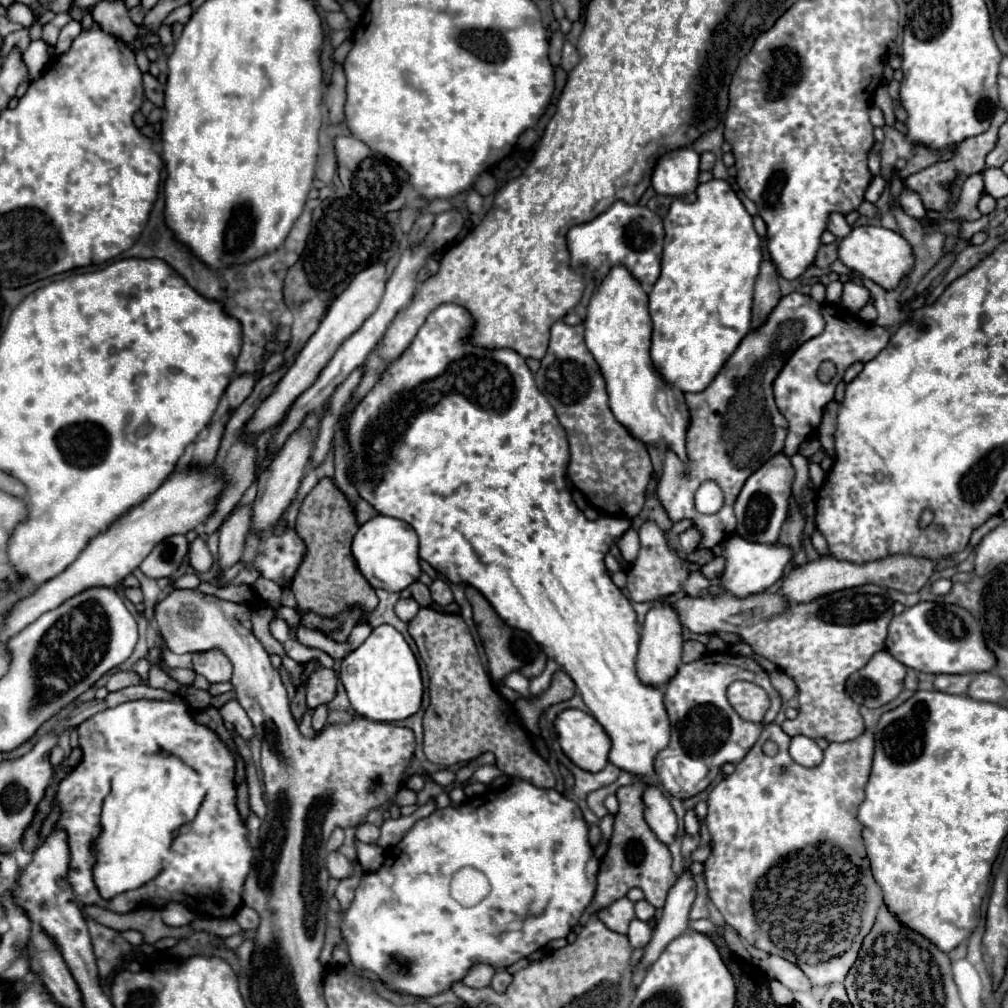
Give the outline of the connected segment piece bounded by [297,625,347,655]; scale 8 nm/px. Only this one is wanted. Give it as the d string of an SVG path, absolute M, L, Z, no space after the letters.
M299 625L297 629L297 639L307 645L307 647L315 647L315 649L321 649L329 655L347 655L345 653L345 643L335 643L331 641L329 637L325 637L323 633L319 631L313 631L313 629L307 629L303 625Z

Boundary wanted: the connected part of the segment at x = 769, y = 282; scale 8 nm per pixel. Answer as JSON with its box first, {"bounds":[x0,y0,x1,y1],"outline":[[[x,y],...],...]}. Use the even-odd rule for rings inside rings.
{"bounds":[751,261,781,329],"outline":[[[763,261],[757,283],[755,283],[751,327],[759,329],[767,321],[771,309],[775,309],[775,305],[779,301],[781,301],[781,291],[779,291],[779,285],[777,285],[777,269],[775,269],[773,263]]]}

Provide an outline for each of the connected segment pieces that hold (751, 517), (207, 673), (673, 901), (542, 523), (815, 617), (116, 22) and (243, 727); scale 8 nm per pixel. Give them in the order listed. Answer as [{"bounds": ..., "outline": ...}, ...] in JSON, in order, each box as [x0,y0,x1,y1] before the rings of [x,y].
[{"bounds":[733,453,795,543],"outline":[[[777,453],[775,457],[771,457],[771,461],[761,465],[747,479],[747,483],[743,485],[739,497],[733,505],[735,515],[737,515],[739,537],[753,541],[753,543],[777,543],[781,525],[787,517],[787,505],[789,505],[789,499],[791,499],[793,479],[795,479],[795,469],[783,453]]]},{"bounds":[193,649,231,683],"outline":[[[219,649],[207,653],[193,653],[193,671],[203,675],[209,683],[221,683],[231,679],[231,661]]]},{"bounds":[633,869,697,987],"outline":[[[685,869],[667,893],[667,903],[663,907],[663,915],[657,923],[653,939],[645,947],[645,955],[641,959],[641,965],[635,969],[633,987],[637,987],[641,983],[641,979],[645,977],[645,971],[659,957],[659,953],[675,937],[679,937],[681,933],[685,933],[689,929],[689,911],[695,901],[695,895],[697,895],[697,887],[693,881],[693,873],[691,873],[691,869]]]},{"bounds":[345,303,671,777],"outline":[[[443,303],[427,315],[425,323],[417,331],[415,339],[407,345],[407,349],[397,359],[385,365],[385,371],[379,375],[379,381],[375,383],[375,387],[355,405],[345,429],[345,457],[349,461],[349,471],[347,471],[349,479],[355,485],[357,493],[369,505],[373,505],[381,515],[399,517],[415,529],[415,533],[419,535],[419,557],[423,561],[427,561],[435,571],[445,575],[451,583],[467,583],[467,585],[473,585],[477,591],[481,591],[509,627],[527,631],[545,651],[545,655],[549,659],[555,659],[567,671],[567,675],[575,681],[579,693],[583,695],[583,701],[589,707],[591,715],[603,725],[603,729],[611,737],[609,761],[613,765],[617,765],[619,769],[635,777],[653,777],[655,773],[653,761],[657,753],[669,745],[671,723],[667,721],[663,689],[655,685],[645,685],[637,677],[637,671],[635,671],[635,659],[637,659],[637,647],[639,647],[637,615],[629,599],[613,585],[611,575],[607,573],[603,563],[603,557],[611,549],[611,543],[619,539],[631,527],[631,523],[625,517],[615,517],[615,515],[589,521],[583,515],[583,511],[581,511],[581,523],[579,523],[579,509],[571,499],[571,493],[567,491],[567,483],[565,483],[565,473],[569,463],[569,445],[567,445],[565,429],[559,425],[559,419],[555,415],[555,409],[551,409],[551,403],[537,389],[533,381],[533,373],[529,371],[525,359],[519,353],[515,353],[509,347],[485,349],[485,347],[473,345],[471,343],[473,329],[475,329],[475,321],[465,307],[455,303]]]},{"bounds":[673,585,893,743],"outline":[[[861,585],[817,597],[809,603],[789,603],[779,591],[761,591],[747,597],[719,593],[683,597],[675,601],[673,607],[689,631],[705,635],[735,633],[749,643],[757,655],[769,659],[781,671],[787,669],[787,675],[799,687],[799,715],[781,725],[789,737],[825,737],[829,743],[841,743],[857,739],[865,731],[859,705],[845,693],[845,681],[853,671],[861,669],[873,653],[885,647],[887,627],[893,619],[893,599],[887,589]]]},{"bounds":[91,1,150,73],"outline":[[[101,1],[91,9],[91,15],[93,15],[93,21],[105,33],[134,45],[137,65],[142,73],[147,73],[150,61],[147,58],[146,50],[142,47],[141,40],[138,38],[139,27],[129,19],[125,3],[123,1]]]},{"bounds":[219,699,255,741],"outline":[[[229,699],[229,701],[219,709],[219,713],[221,713],[221,717],[223,717],[225,721],[229,721],[229,723],[235,725],[237,733],[239,733],[245,741],[253,737],[253,733],[255,733],[255,731],[253,731],[253,725],[251,725],[247,713],[243,711],[243,707],[241,707],[235,699]]]}]

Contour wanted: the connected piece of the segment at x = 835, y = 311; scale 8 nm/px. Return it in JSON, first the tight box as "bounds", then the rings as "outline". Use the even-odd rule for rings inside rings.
{"bounds":[773,303,889,457],"outline":[[[825,303],[821,307],[823,319],[825,319],[825,331],[817,337],[809,339],[801,351],[795,351],[789,361],[783,365],[783,369],[779,371],[779,375],[773,381],[773,395],[775,395],[775,403],[779,407],[779,411],[783,413],[783,417],[787,419],[789,427],[787,427],[787,439],[785,439],[785,449],[783,453],[787,457],[793,457],[799,451],[799,445],[803,441],[807,441],[807,437],[815,435],[823,417],[823,409],[827,403],[833,401],[835,397],[835,387],[837,383],[843,381],[843,373],[847,367],[851,367],[853,363],[861,361],[867,363],[871,359],[875,359],[881,349],[889,343],[889,331],[875,325],[875,323],[865,323],[859,321],[849,309],[845,309],[843,305],[829,305]],[[851,343],[865,343],[865,345],[851,345]],[[821,361],[833,361],[837,365],[837,375],[833,377],[831,383],[821,383],[817,379],[817,369]]]}

